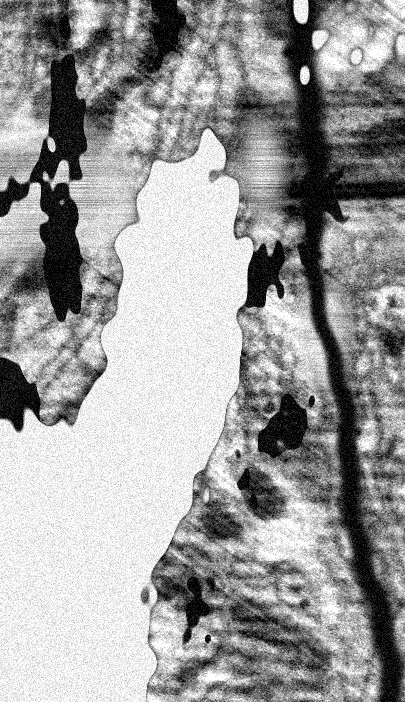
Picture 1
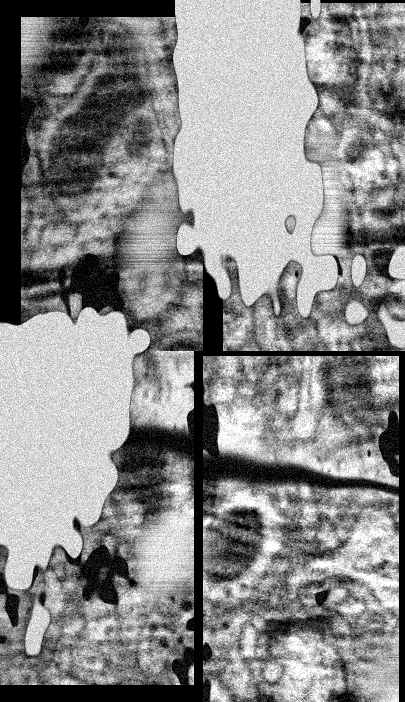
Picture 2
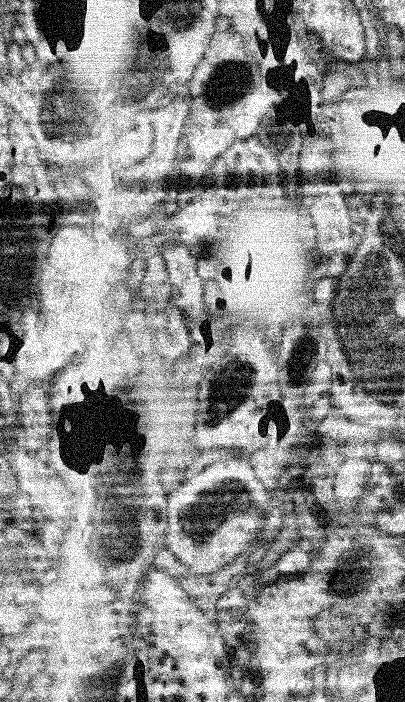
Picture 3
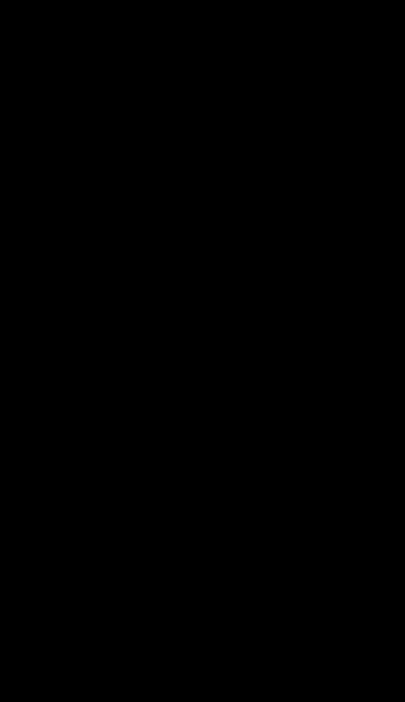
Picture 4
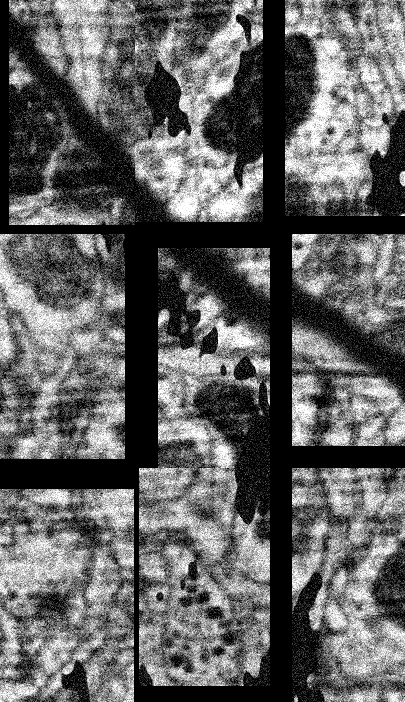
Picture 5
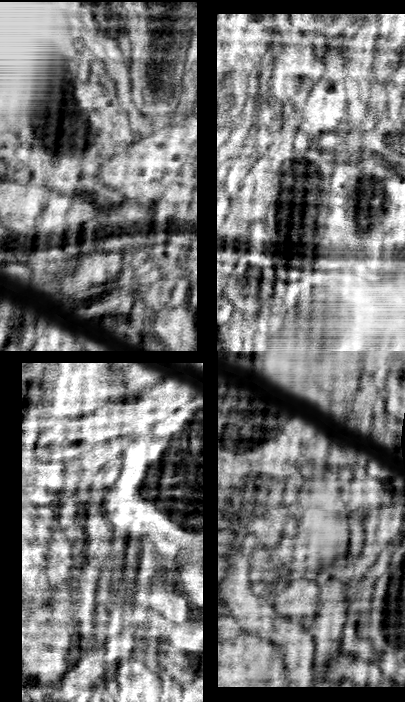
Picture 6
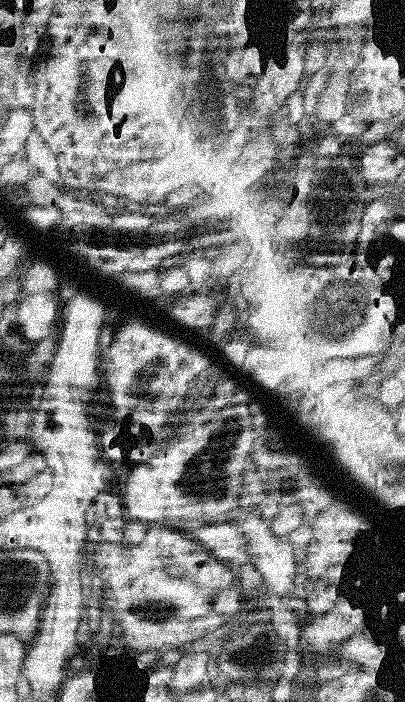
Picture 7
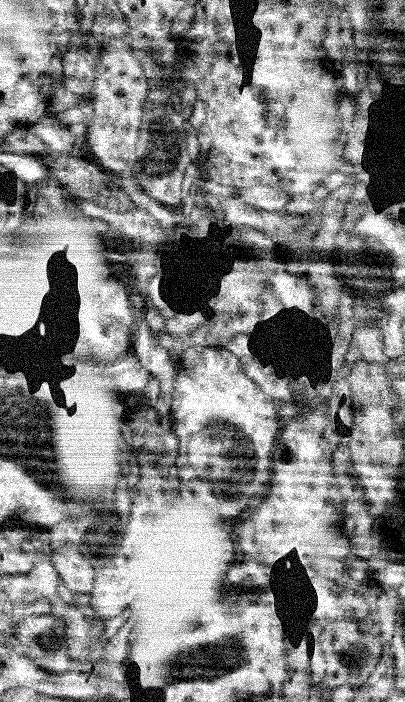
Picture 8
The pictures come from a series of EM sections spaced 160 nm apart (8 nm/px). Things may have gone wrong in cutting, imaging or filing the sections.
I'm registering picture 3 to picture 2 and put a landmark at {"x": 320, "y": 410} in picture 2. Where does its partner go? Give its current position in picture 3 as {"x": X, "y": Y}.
{"x": 338, "y": 338}

